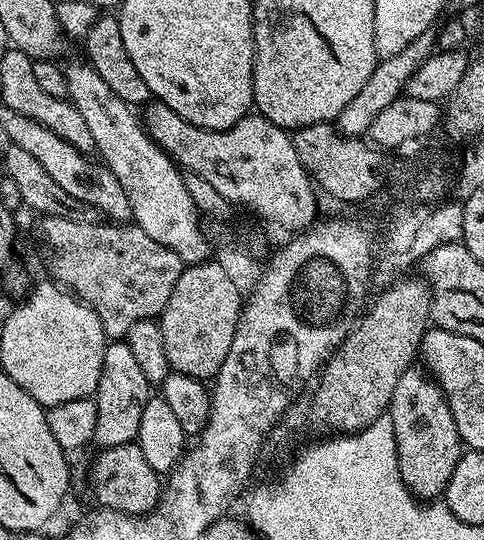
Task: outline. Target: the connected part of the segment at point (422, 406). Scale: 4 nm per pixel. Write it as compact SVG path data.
M424 370L405 371L395 384L395 393L391 393L387 413L391 417L391 429L395 429L395 449L403 485L422 501L444 496L452 471L462 457L463 444L441 388Z

